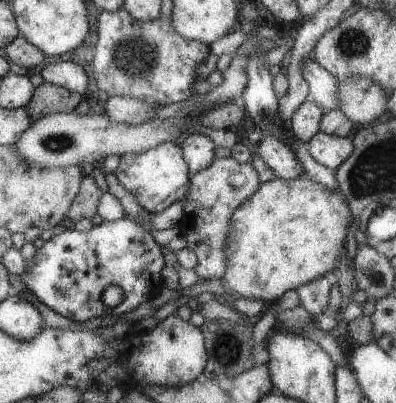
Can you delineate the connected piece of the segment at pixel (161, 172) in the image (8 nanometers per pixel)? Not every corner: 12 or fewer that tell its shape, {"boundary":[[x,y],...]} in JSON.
{"boundary":[[173,142],[122,156],[113,174],[150,213],[184,200],[192,174]]}

